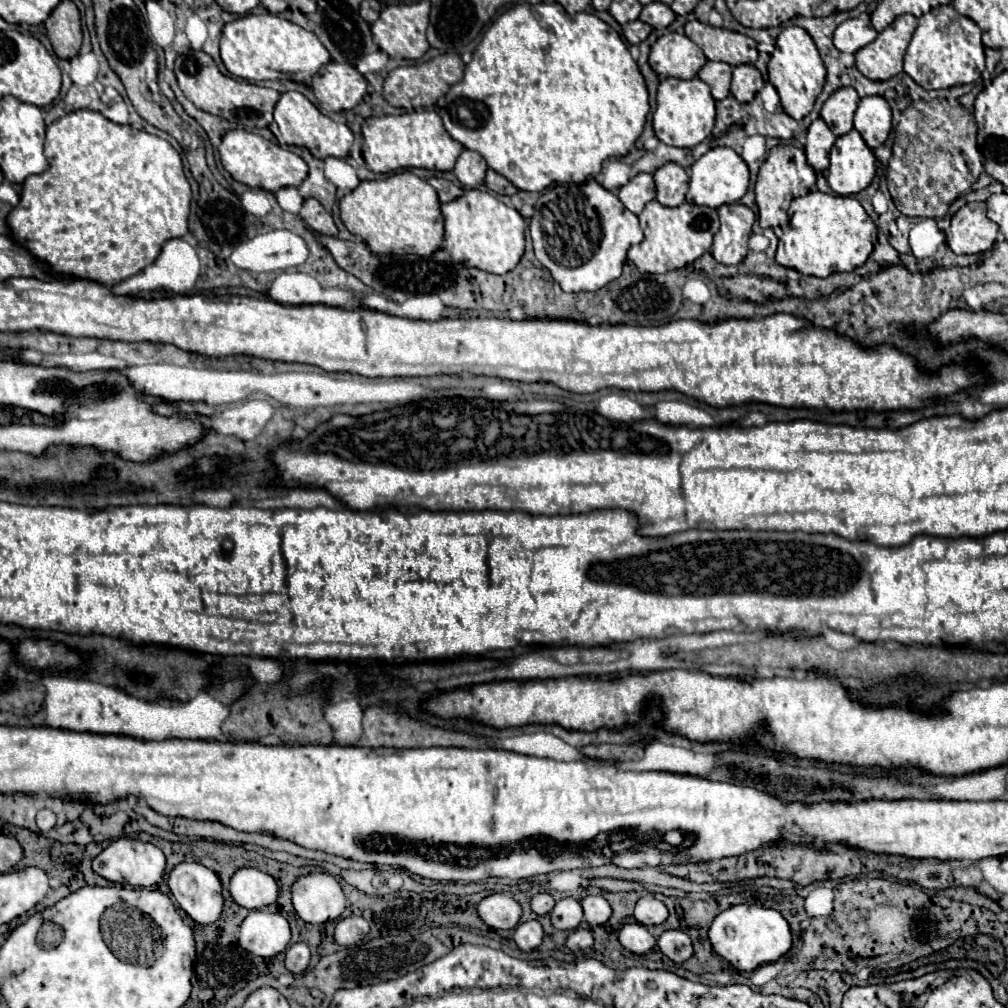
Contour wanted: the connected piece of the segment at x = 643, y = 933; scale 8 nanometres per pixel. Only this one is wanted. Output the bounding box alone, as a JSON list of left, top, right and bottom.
[618,924,656,954]

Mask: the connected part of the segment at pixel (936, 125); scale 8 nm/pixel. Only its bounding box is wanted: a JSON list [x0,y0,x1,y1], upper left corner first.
[886,98,984,218]

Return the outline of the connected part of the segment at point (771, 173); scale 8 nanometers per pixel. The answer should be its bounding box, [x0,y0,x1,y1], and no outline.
[756,146,816,228]

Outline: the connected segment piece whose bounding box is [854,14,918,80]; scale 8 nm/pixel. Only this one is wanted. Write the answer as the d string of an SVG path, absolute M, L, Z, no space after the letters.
M912 14L898 16L884 32L878 34L876 40L872 40L872 44L854 54L856 68L870 80L890 80L900 74L902 58L916 26L918 20Z

